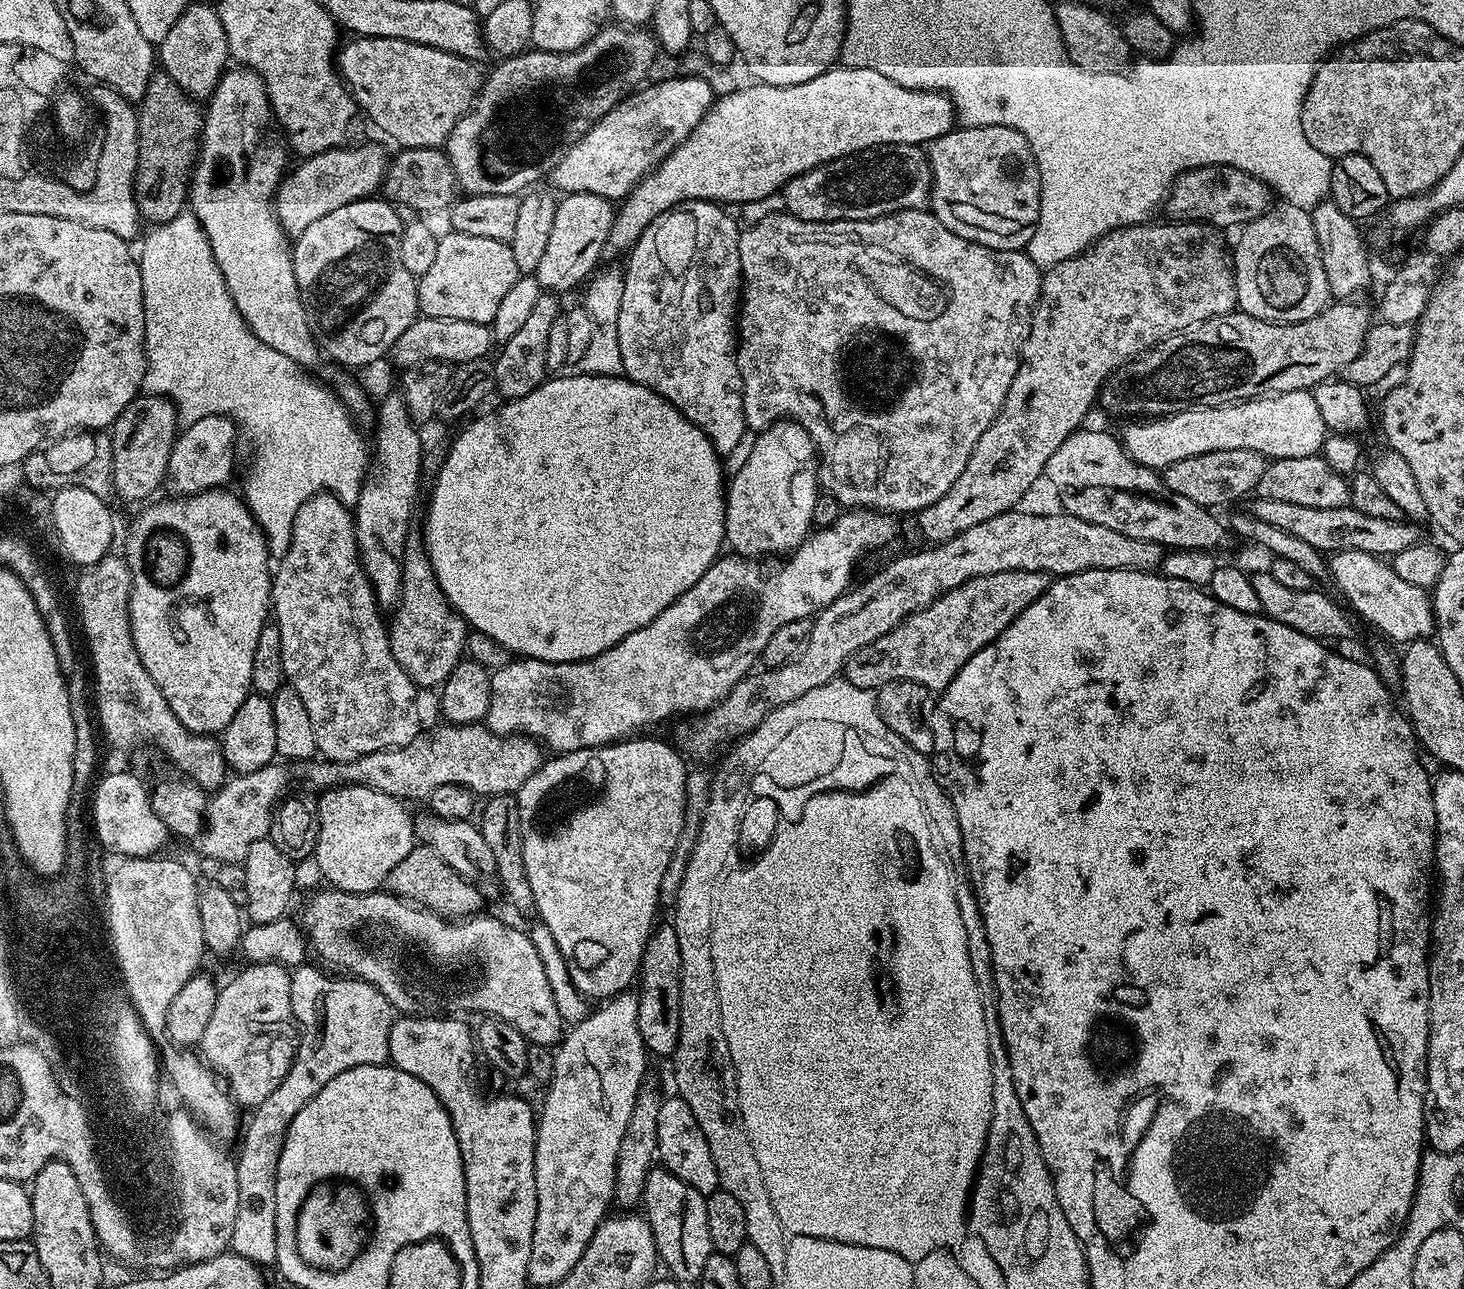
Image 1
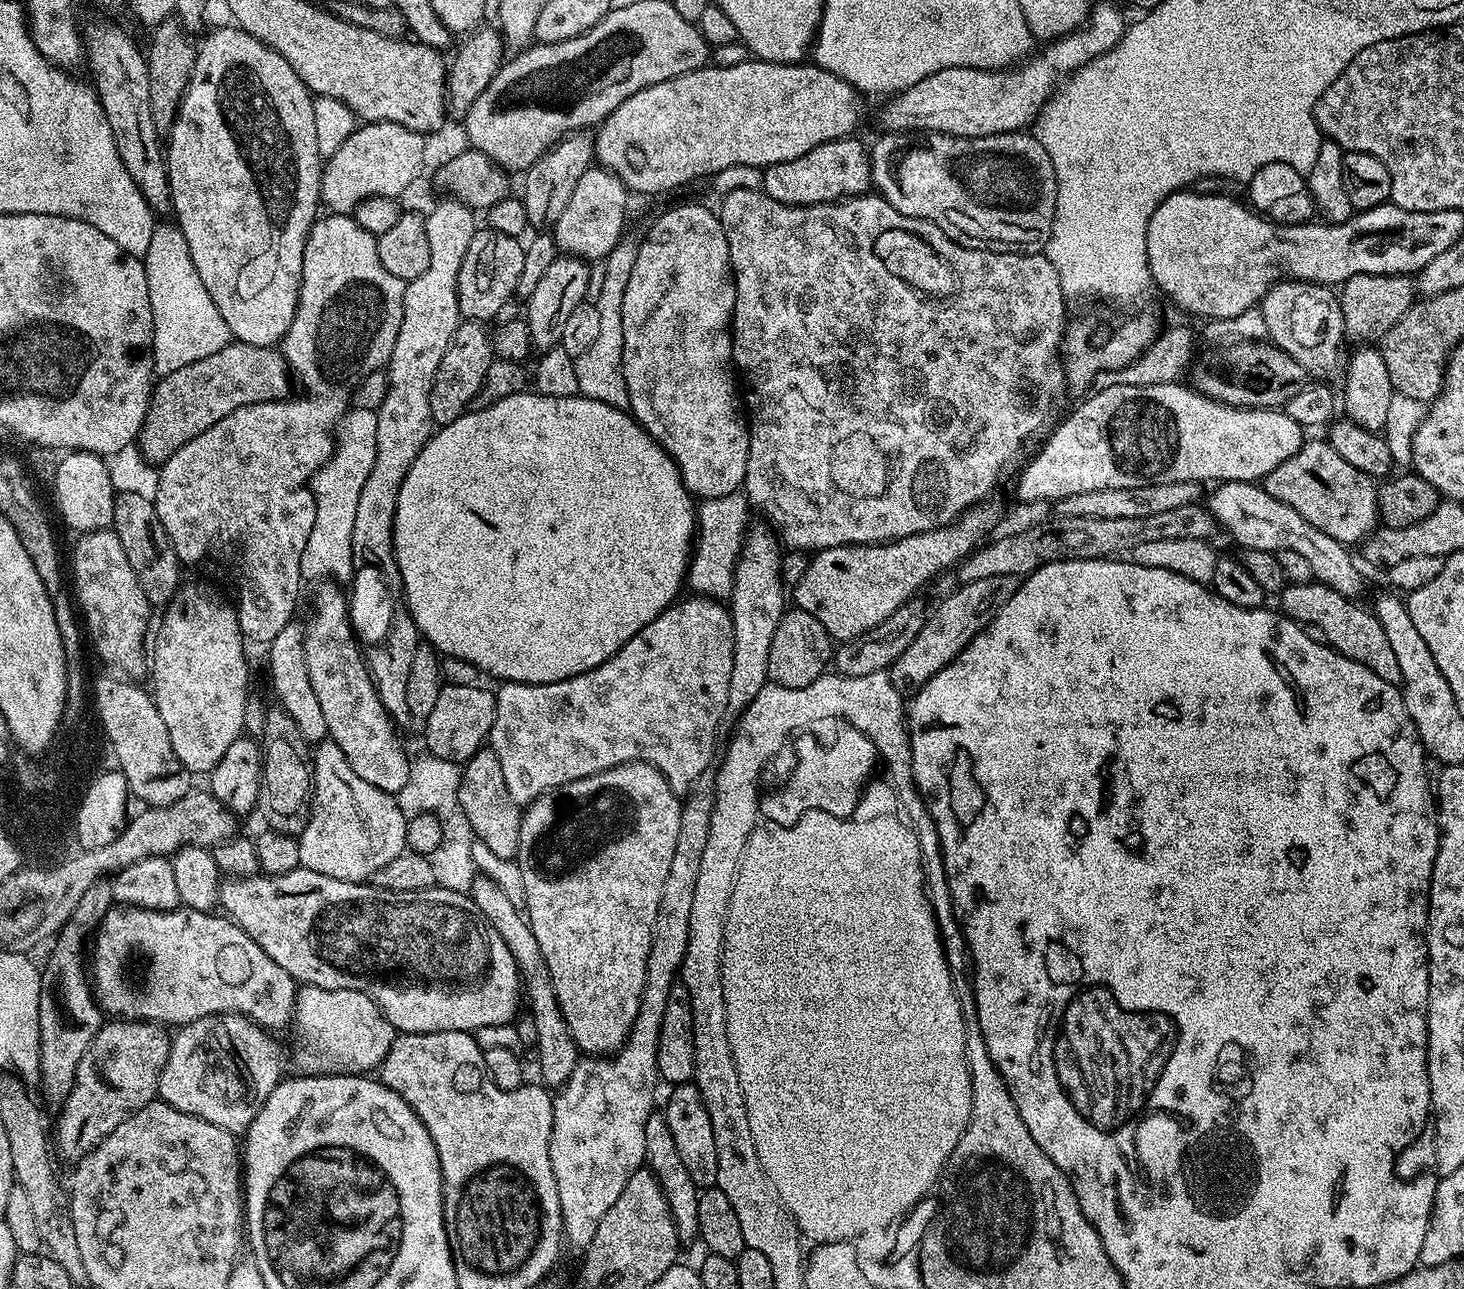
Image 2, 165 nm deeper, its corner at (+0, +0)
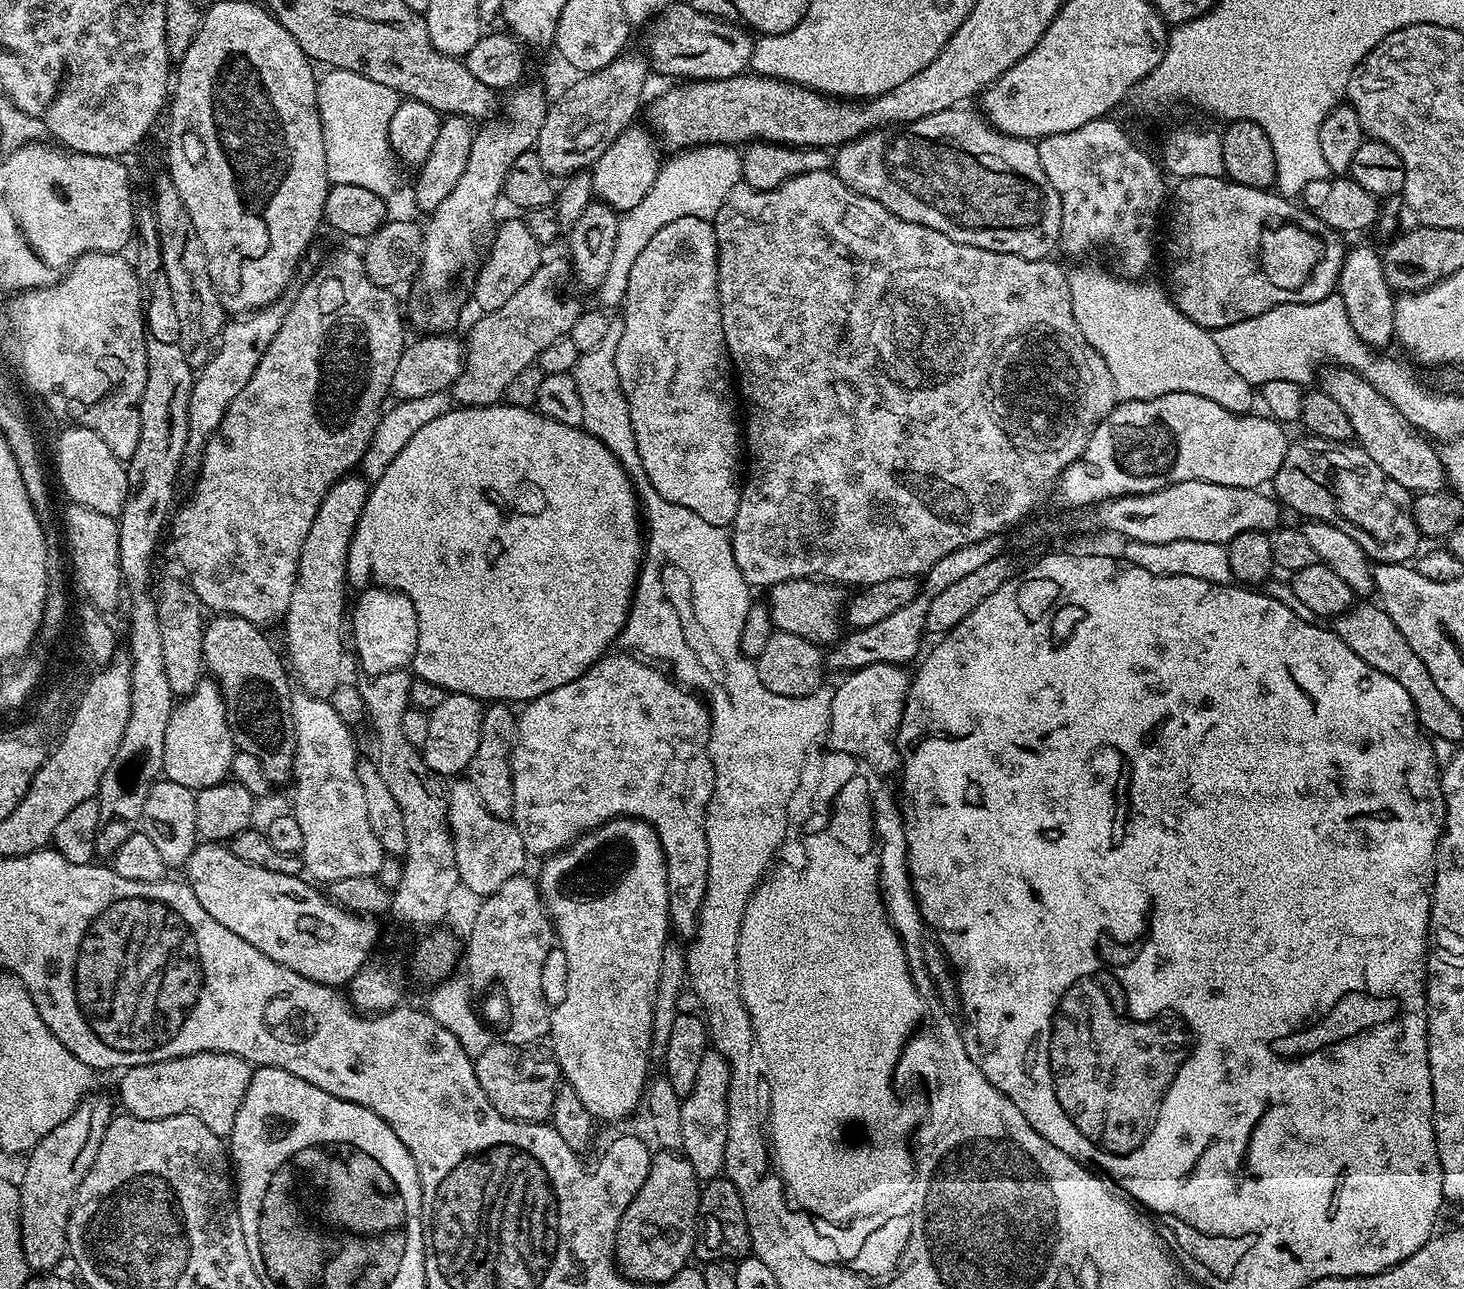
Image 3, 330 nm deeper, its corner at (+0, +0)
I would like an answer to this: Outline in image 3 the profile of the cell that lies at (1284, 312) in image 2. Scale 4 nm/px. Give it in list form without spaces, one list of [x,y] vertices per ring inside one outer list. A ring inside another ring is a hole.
[[[1328,366],[1323,369],[1323,374],[1322,390],[1330,394],[1330,398],[1334,398],[1338,406],[1342,406],[1346,418],[1350,418],[1355,443],[1366,450],[1370,458],[1374,458],[1374,462],[1382,469],[1382,474],[1394,478],[1398,486],[1413,494],[1439,492],[1445,487],[1444,467],[1440,465],[1440,455],[1430,443],[1429,437],[1421,434],[1410,422],[1406,422],[1406,418],[1402,418],[1396,407],[1386,398],[1382,398],[1382,394],[1378,394],[1374,386],[1370,386],[1349,368]]]

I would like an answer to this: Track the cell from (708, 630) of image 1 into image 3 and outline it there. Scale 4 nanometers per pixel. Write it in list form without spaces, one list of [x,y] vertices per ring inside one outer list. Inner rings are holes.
[[[635,654],[612,655],[601,656],[600,661],[593,668],[586,670],[578,678],[574,678],[574,682],[566,682],[566,686],[558,686],[558,690],[550,690],[538,698],[529,700],[521,707],[524,709],[519,709],[516,721],[516,740],[518,742],[512,744],[514,810],[510,819],[515,824],[518,834],[522,834],[524,849],[532,858],[536,858],[536,856],[547,858],[554,852],[561,852],[579,836],[591,833],[593,830],[603,829],[607,820],[615,820],[617,816],[631,816],[637,820],[644,820],[658,834],[664,851],[664,861],[668,867],[668,919],[671,931],[675,935],[677,932],[680,936],[692,938],[696,935],[696,923],[700,920],[700,907],[706,894],[706,878],[708,877],[708,843],[704,823],[716,777],[712,756],[708,753],[712,714],[707,703],[695,691],[677,684],[667,671],[661,670],[655,663]]]

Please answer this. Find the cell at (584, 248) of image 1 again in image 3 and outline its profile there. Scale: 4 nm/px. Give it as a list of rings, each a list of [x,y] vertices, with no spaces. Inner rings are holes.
[[[629,126],[610,142],[609,148],[598,158],[590,171],[592,174],[592,194],[597,201],[609,204],[617,214],[630,211],[642,202],[650,191],[650,186],[658,177],[662,157],[656,153],[657,141],[647,127]]]

